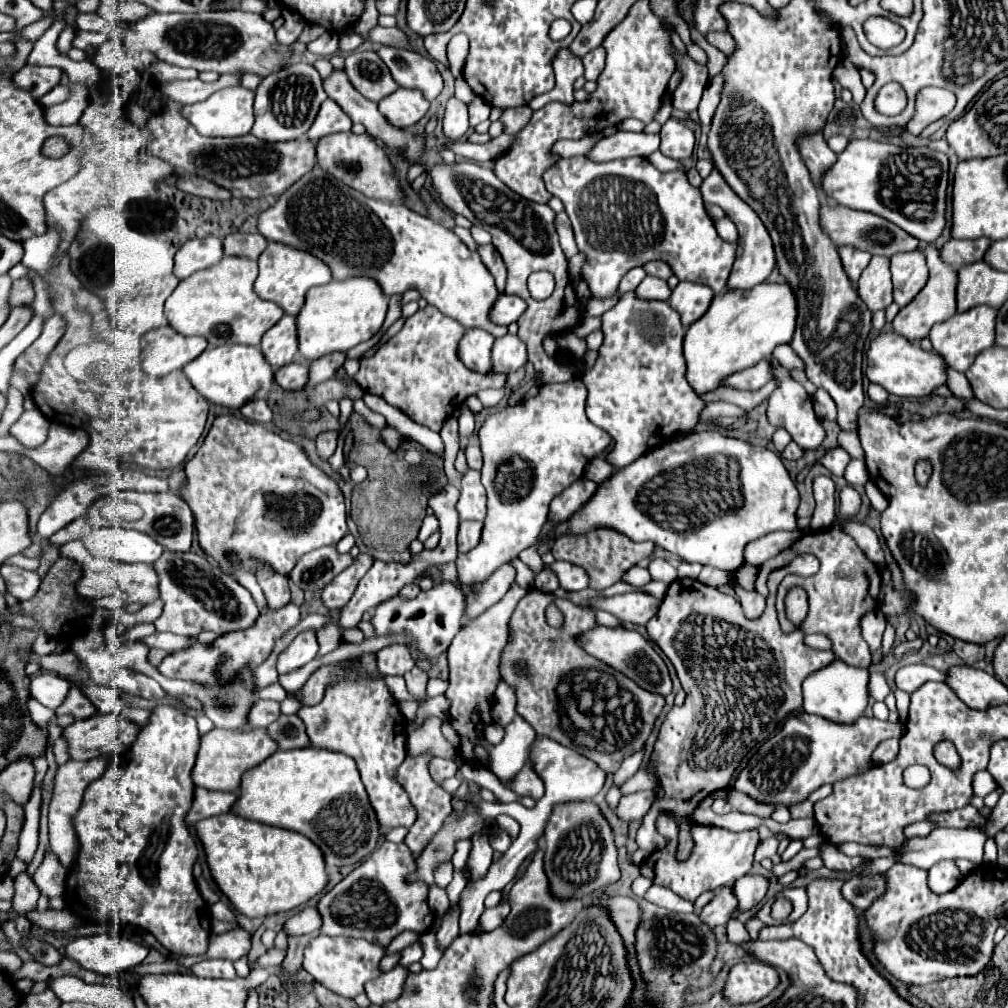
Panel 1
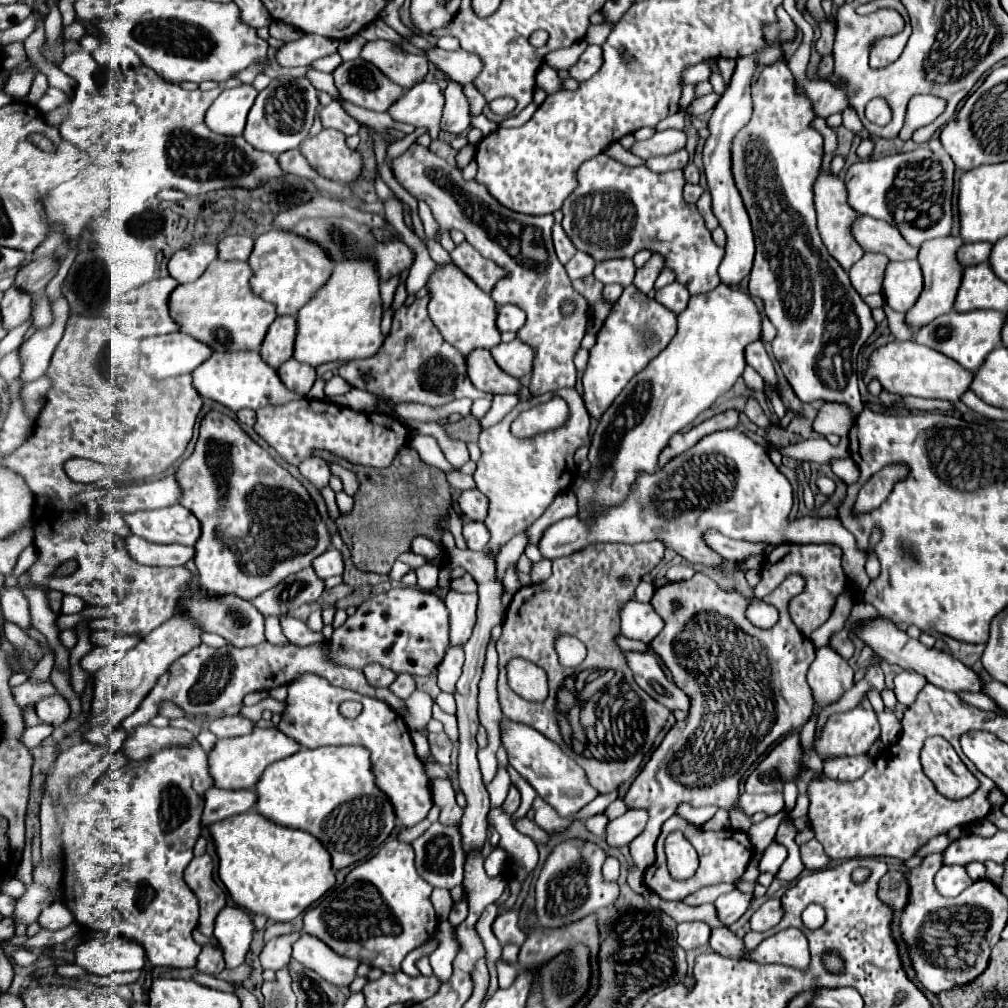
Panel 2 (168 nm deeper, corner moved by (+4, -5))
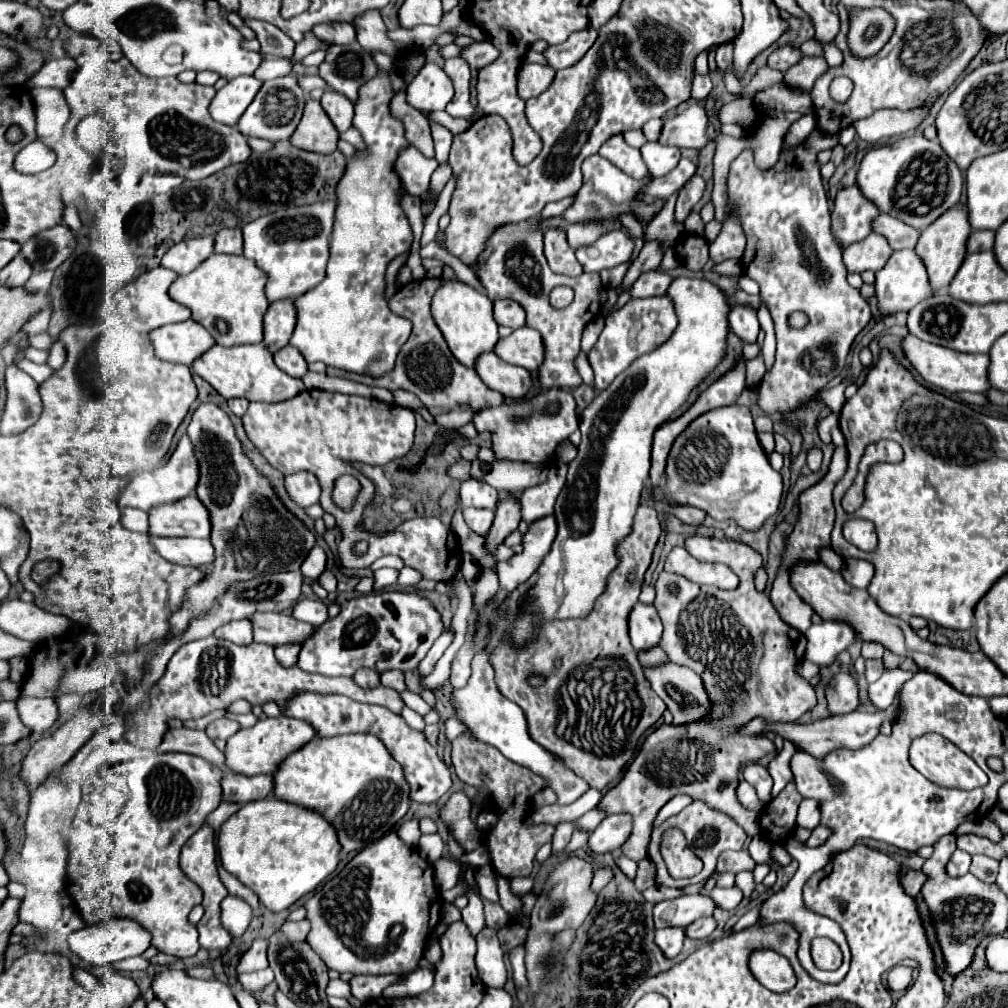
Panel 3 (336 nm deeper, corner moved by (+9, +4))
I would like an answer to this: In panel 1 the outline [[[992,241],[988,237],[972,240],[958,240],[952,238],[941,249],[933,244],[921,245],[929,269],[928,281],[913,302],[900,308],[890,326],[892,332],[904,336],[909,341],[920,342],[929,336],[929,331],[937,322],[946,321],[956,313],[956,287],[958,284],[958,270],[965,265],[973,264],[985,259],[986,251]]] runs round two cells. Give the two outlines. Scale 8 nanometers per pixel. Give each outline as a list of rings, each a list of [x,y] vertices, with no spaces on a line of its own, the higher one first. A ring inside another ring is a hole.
[[[979,237],[972,240],[958,240],[952,238],[941,249],[940,254],[945,263],[955,270],[965,265],[973,264],[985,259],[986,251],[992,241],[988,237]]]
[[[933,244],[921,245],[929,269],[928,281],[922,291],[918,293],[913,302],[900,308],[897,316],[893,318],[890,326],[892,332],[904,336],[909,341],[920,342],[929,336],[929,331],[937,322],[946,321],[956,313],[956,287],[958,284],[958,270],[945,263],[940,254],[940,249]]]

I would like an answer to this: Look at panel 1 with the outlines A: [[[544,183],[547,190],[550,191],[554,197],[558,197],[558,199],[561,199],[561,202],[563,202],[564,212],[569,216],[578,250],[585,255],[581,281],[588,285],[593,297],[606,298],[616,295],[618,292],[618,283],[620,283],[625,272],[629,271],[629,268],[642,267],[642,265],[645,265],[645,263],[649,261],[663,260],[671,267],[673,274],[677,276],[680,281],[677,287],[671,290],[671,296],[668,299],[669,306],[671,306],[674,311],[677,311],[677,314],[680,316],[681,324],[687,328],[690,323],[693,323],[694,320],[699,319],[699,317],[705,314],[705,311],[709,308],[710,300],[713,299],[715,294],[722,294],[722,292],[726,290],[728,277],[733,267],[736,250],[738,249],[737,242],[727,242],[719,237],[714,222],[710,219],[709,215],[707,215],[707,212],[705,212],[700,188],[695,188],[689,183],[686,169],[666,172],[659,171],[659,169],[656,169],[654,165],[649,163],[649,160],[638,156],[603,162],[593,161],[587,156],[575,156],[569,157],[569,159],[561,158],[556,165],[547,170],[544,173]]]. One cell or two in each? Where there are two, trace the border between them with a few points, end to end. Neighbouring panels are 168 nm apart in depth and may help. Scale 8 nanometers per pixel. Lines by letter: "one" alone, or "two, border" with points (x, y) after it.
A: two, border (680, 282), (682, 280), (698, 282), (708, 286), (716, 293)

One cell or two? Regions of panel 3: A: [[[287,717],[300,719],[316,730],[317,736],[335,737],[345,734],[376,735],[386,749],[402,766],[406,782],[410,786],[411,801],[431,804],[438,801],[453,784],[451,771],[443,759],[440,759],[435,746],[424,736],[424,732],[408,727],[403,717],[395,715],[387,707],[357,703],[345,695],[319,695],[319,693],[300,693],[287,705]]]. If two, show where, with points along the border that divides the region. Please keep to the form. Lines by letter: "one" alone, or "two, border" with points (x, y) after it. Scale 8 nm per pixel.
A: one

